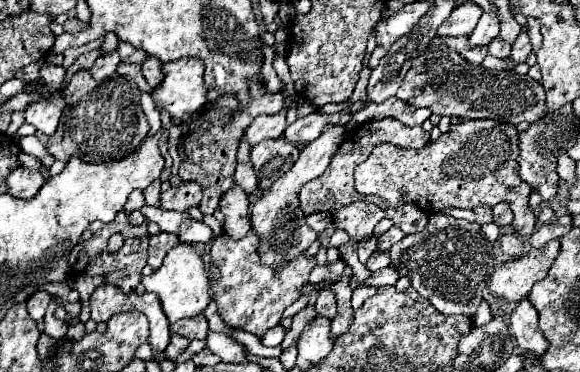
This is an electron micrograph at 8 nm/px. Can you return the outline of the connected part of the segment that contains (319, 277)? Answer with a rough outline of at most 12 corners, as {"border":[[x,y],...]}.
{"border":[[342,259],[316,266],[310,284],[335,280],[346,267]]}

